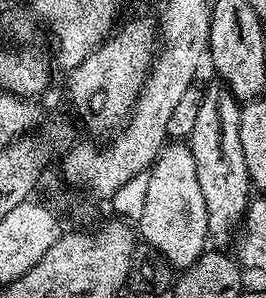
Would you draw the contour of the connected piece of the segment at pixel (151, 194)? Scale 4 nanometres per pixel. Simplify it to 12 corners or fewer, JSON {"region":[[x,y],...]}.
{"region":[[168,143],[147,176],[142,243],[172,269],[209,244],[190,147]]}

